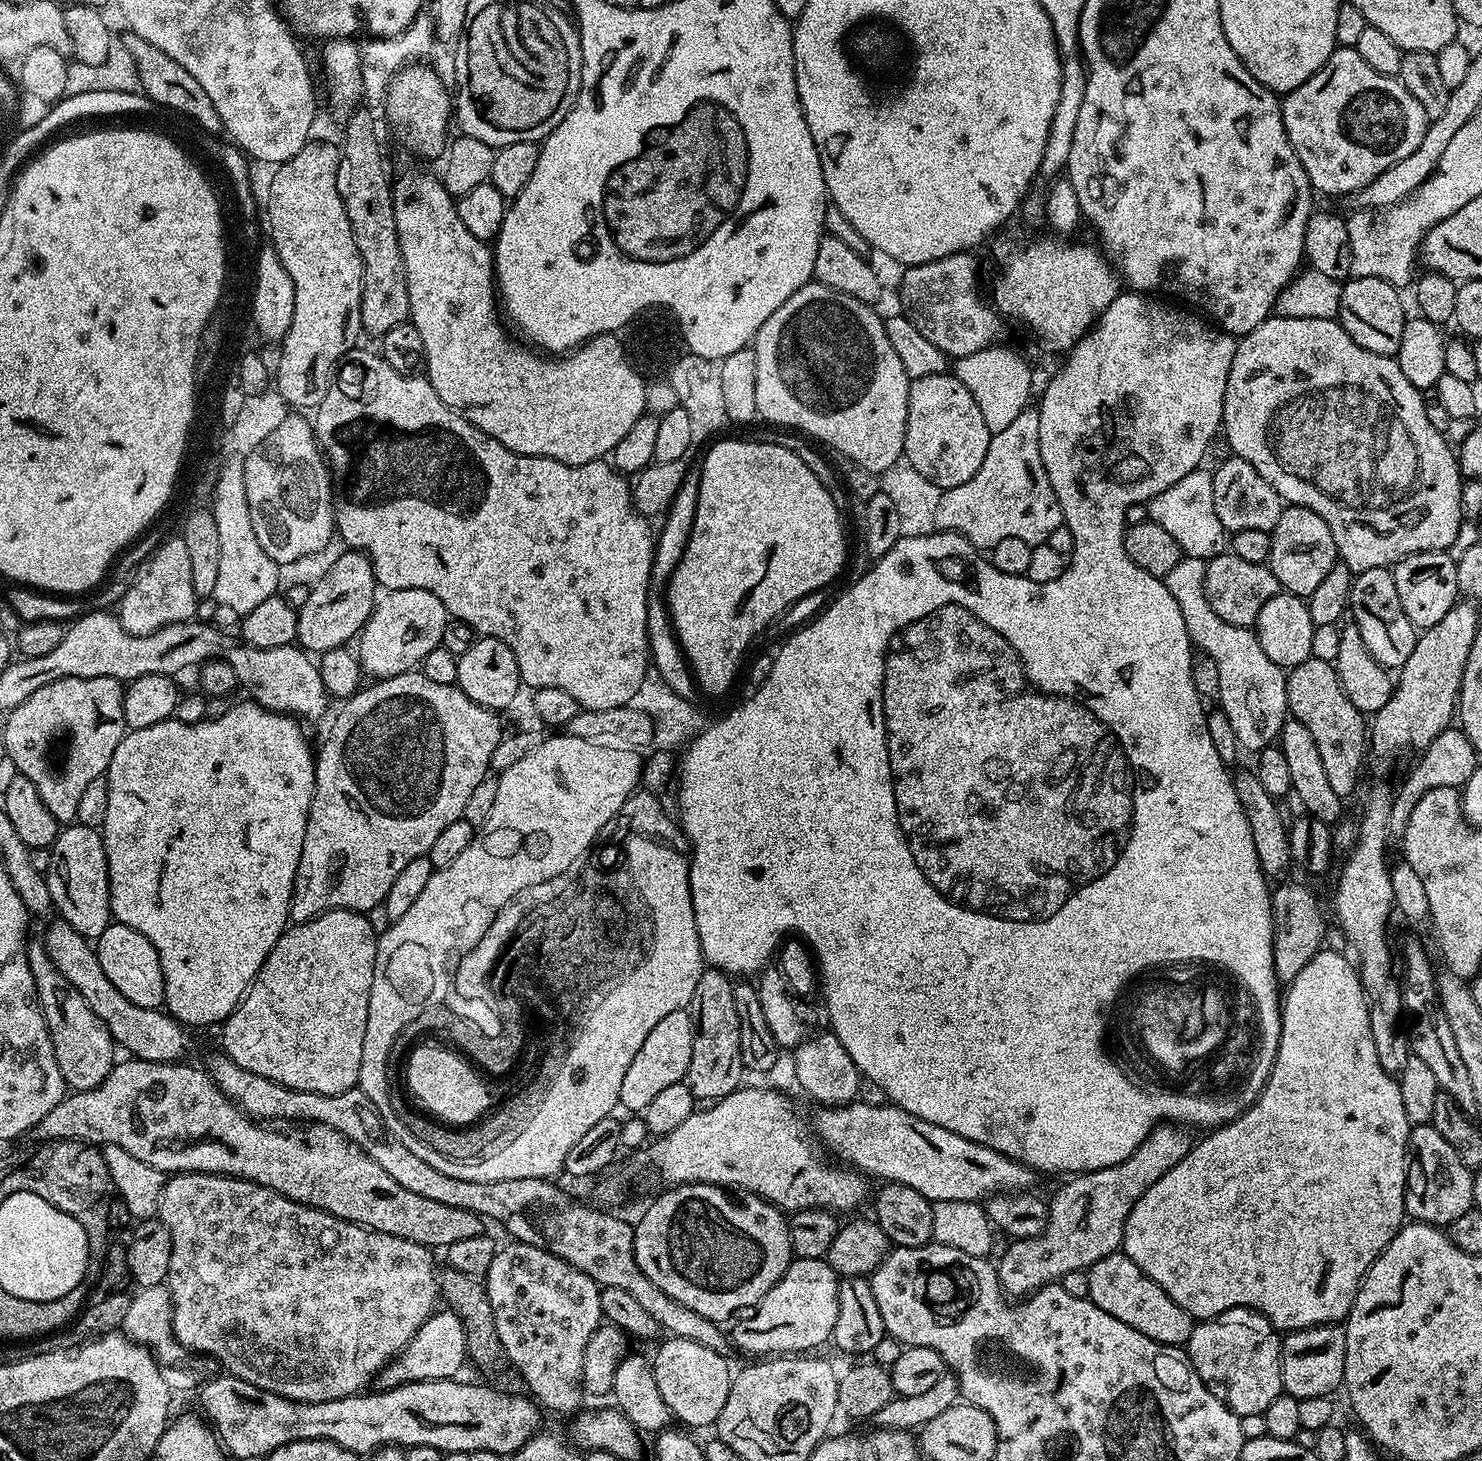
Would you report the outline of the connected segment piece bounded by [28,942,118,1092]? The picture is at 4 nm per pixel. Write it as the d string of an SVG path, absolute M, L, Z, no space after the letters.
M43 943L28 944L28 961L30 974L34 974L38 1002L48 1027L50 1042L54 1046L54 1058L58 1062L58 1070L62 1070L65 1085L77 1092L98 1086L118 1060L118 1048L110 1030L102 1022L102 1018L98 1018L98 1014L94 1014L94 1010L86 1006L86 998L82 998L82 994L78 994L78 990L70 986L70 981L62 974L62 970L58 970L58 966L50 962L50 954L46 954Z

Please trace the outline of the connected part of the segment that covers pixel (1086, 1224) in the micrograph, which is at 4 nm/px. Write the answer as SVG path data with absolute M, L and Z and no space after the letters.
M1161 1122L1138 1146L1138 1150L1134 1150L1134 1154L1130 1154L1130 1158L1126 1158L1122 1163L1106 1166L1102 1170L1082 1172L1065 1179L1068 1181L1053 1194L1052 1200L1047 1201L1048 1221L1042 1234L1025 1240L1012 1240L1009 1248L1001 1254L998 1275L1005 1297L1027 1298L1039 1288L1063 1281L1067 1272L1083 1273L1091 1268L1094 1262L1117 1251L1124 1243L1126 1218L1138 1198L1142 1198L1142 1194L1146 1194L1146 1190L1150 1190L1150 1186L1154 1186L1154 1182L1158 1182L1158 1178L1162 1178L1162 1174L1166 1174L1166 1170L1175 1166L1192 1148L1193 1137L1188 1137L1184 1132L1187 1131L1183 1127Z

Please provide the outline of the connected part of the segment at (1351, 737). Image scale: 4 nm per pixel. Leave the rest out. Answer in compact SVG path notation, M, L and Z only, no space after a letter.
M1310 659L1291 669L1287 673L1285 694L1288 696L1287 711L1290 713L1291 719L1302 722L1302 726L1306 726L1306 730L1310 730L1311 736L1314 737L1314 743L1318 745L1318 754L1322 754L1322 767L1326 770L1326 779L1330 781L1334 794L1348 798L1360 780L1360 763L1364 760L1364 752L1366 756L1365 713L1359 712L1350 702L1350 698L1346 698L1342 686L1338 682L1335 667L1322 660Z

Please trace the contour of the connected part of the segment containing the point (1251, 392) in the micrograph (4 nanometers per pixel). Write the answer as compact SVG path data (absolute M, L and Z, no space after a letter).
M1273 314L1254 330L1239 337L1234 362L1226 378L1222 436L1228 439L1228 444L1232 447L1231 455L1240 456L1250 462L1250 466L1254 466L1254 470L1258 470L1258 474L1262 474L1262 478L1266 478L1266 482L1274 486L1281 501L1298 508L1314 510L1314 514L1318 514L1318 518L1322 518L1322 522L1330 526L1330 534L1334 534L1336 543L1336 555L1354 574L1375 568L1391 569L1408 555L1410 546L1418 546L1422 552L1445 551L1451 547L1466 520L1462 506L1465 481L1462 479L1460 461L1445 433L1436 430L1430 424L1430 418L1426 418L1425 393L1415 388L1410 378L1406 378L1406 374L1402 374L1400 365L1393 357L1374 354L1358 346L1358 342L1354 342L1354 338L1346 334L1339 319L1292 318Z

